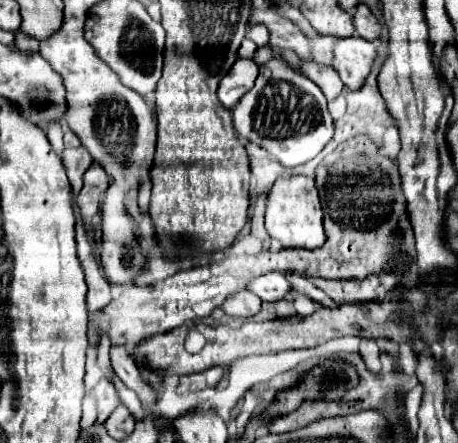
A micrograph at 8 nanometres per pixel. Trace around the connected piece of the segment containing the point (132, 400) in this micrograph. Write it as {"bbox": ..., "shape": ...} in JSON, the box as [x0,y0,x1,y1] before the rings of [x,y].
{"bbox":[113,374,144,421],"shape":[[[116,374],[113,375],[113,384],[120,397],[121,403],[129,409],[135,417],[135,420],[139,421],[142,419],[144,417],[144,413],[141,407],[141,401],[137,394],[132,390],[128,390]]]}

